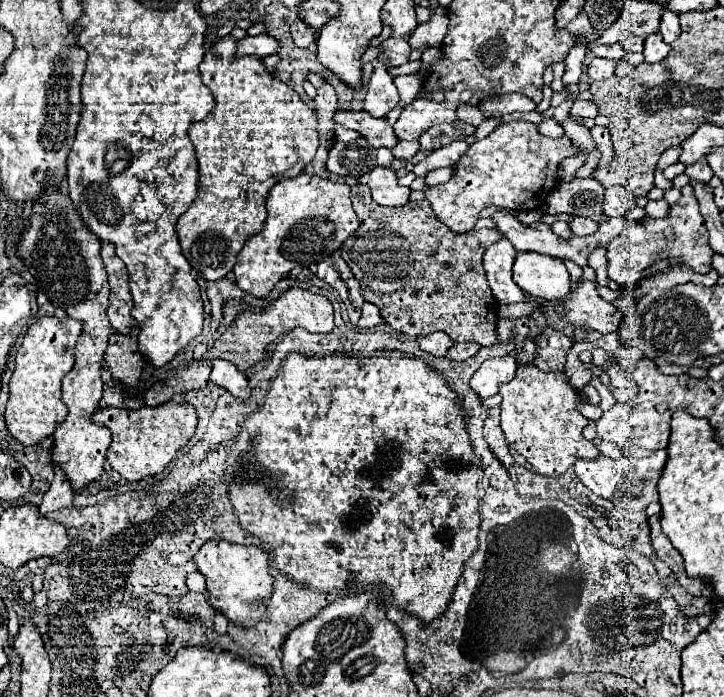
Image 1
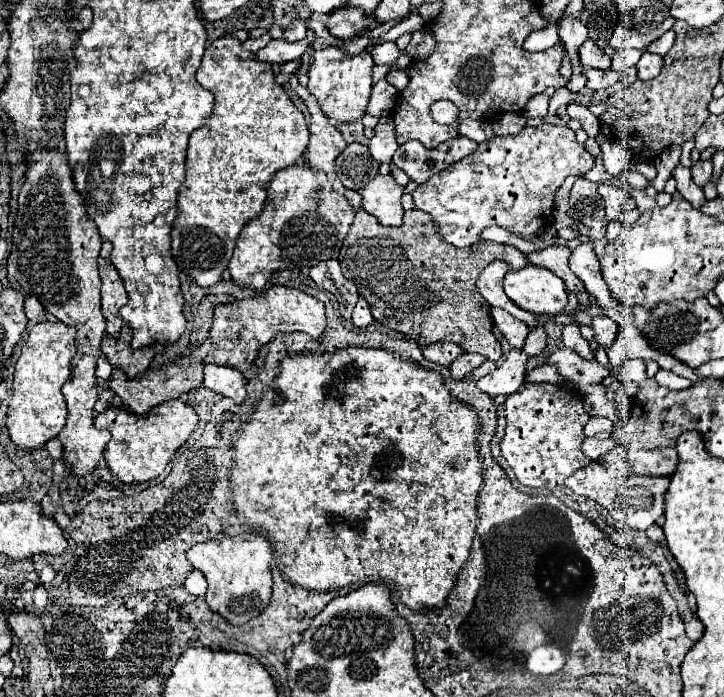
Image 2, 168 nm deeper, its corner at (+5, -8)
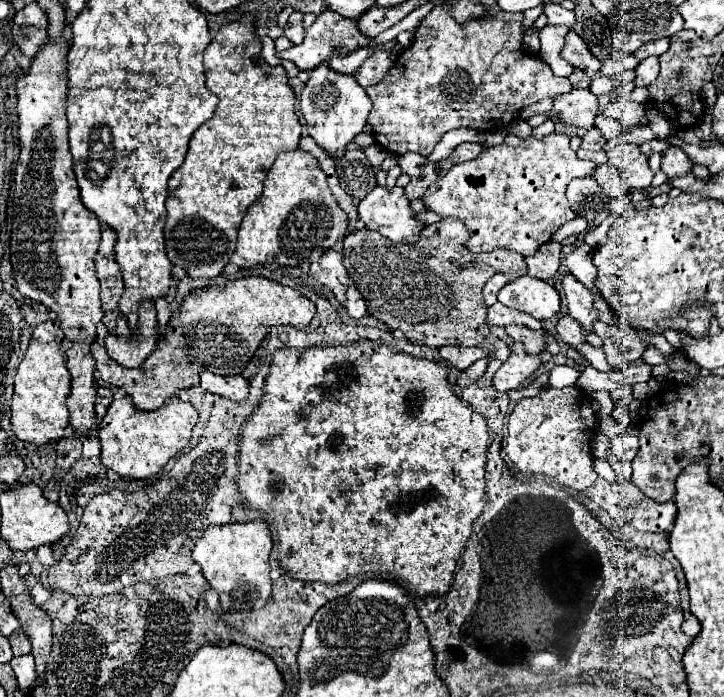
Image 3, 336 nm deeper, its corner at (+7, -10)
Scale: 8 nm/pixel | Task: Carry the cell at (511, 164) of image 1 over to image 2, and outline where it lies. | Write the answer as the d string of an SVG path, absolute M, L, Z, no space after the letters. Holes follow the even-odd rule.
M542 124L538 128L526 126L516 136L502 136L502 138L496 136L488 142L482 142L474 154L434 174L430 182L418 186L412 192L412 198L418 210L428 212L438 222L440 236L456 248L478 244L482 240L480 238L482 230L488 226L500 226L518 238L530 240L532 236L548 228L554 196L556 190L562 186L562 182L568 176L584 176L592 168L594 168L594 158L584 150L584 146L576 142L574 130L570 130L568 126L556 126L556 124Z

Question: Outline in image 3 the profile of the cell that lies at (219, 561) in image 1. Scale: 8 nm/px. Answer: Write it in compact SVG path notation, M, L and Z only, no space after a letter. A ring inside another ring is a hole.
M266 522L224 524L208 528L192 550L194 562L202 568L204 578L220 594L220 604L226 612L244 612L262 608L270 596L270 566L268 556L272 538Z

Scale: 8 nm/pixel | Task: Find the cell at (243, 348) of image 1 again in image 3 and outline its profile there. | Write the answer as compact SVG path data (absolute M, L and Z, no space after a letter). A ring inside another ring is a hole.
M264 276L238 278L238 280L232 280L232 282L226 282L224 286L204 288L198 294L190 294L188 298L184 298L184 302L180 306L180 314L174 314L170 318L166 332L160 336L154 352L144 360L144 364L140 368L116 366L116 362L110 356L108 356L108 360L104 360L106 350L104 350L104 346L100 346L96 342L92 344L92 356L96 358L96 368L98 368L100 376L104 378L104 372L108 372L108 376L112 376L112 386L124 388L132 398L132 402L136 404L136 408L148 412L148 410L156 410L166 400L174 398L176 388L188 388L192 384L198 384L198 376L196 376L198 372L192 370L192 364L198 364L206 370L212 370L214 374L236 376L244 370L244 364L250 362L250 358L256 352L256 346L270 332L272 326L288 326L290 324L294 328L304 330L304 328L308 328L308 324L314 316L316 316L314 302L310 302L300 292L296 292L288 286L282 286L278 282L272 282Z

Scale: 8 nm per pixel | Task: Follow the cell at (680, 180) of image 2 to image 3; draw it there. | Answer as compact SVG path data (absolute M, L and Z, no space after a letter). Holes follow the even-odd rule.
M666 150L664 156L662 156L662 172L668 178L690 174L692 172L692 162L688 160L688 156L682 150Z

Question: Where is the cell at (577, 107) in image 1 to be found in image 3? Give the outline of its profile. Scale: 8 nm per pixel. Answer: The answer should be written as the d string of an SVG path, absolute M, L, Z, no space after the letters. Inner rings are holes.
M594 126L592 130L588 130L586 132L586 136L584 136L584 148L592 148L592 150L598 150L598 148L602 148L602 144L604 144L606 140L604 140L604 136L600 134L600 130Z

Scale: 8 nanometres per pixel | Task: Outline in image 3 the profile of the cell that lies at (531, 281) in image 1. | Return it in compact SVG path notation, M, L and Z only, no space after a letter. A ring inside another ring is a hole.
M520 276L514 282L508 282L500 294L498 300L514 310L526 312L538 320L548 320L560 310L560 296L554 286L540 278L532 276Z

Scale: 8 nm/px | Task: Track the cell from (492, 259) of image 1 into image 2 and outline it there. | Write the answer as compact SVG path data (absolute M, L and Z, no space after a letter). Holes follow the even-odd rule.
M492 262L490 266L486 266L486 270L480 274L480 278L476 282L480 294L484 296L484 300L490 306L496 306L496 308L510 312L514 318L524 322L528 328L536 326L538 320L534 314L525 310L518 310L518 306L514 306L514 302L510 302L510 298L506 298L506 294L502 290L502 282L504 282L506 272L508 272L506 262Z

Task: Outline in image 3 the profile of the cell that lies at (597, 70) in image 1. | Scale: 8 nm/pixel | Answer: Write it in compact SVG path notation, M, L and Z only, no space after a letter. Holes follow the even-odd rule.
M596 74L592 78L592 84L590 84L590 92L600 96L600 94L608 94L610 90L614 88L614 80L610 76L604 76L604 74Z

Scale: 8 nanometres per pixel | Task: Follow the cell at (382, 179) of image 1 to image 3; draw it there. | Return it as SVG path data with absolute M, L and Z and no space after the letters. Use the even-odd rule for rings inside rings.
M378 185L372 188L372 192L360 200L358 214L366 228L380 232L394 242L414 242L422 230L422 224L412 218L410 202L399 186L392 190Z

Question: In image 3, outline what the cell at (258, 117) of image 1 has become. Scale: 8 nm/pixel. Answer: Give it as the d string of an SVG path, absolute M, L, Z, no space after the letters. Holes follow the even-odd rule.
M230 22L222 26L204 52L206 88L218 96L214 116L190 138L184 164L172 174L166 198L166 252L172 264L182 266L190 278L216 278L222 274L236 248L236 234L250 204L262 196L262 182L280 152L298 148L302 124L294 112L294 92L288 86L286 70L268 66L260 54L262 42L250 24Z

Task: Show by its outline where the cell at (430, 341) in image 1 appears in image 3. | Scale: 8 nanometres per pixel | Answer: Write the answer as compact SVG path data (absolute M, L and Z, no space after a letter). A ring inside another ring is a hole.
M444 346L438 352L448 364L452 364L458 370L466 370L478 358L488 356L488 352L484 348L464 348L464 346Z

